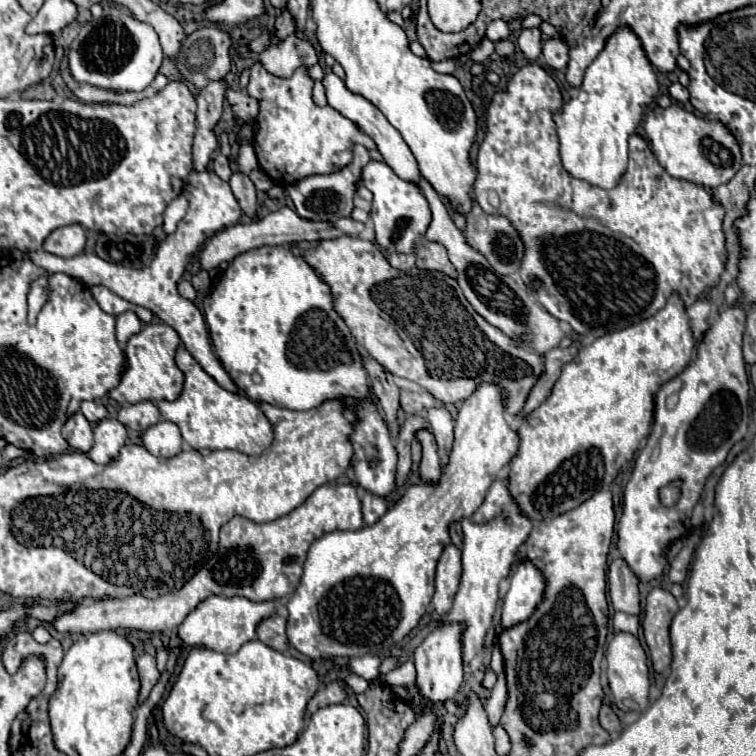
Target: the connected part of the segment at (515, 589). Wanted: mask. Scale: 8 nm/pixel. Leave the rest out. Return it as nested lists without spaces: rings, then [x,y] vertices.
[[[523,560],[511,576],[509,592],[503,600],[503,628],[511,628],[519,622],[525,622],[539,606],[545,594],[545,578],[539,568],[529,560]]]

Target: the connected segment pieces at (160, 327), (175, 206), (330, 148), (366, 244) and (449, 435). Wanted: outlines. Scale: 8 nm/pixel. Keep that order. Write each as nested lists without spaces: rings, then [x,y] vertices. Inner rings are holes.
[[[151,322],[145,324],[139,334],[135,334],[127,346],[125,346],[125,356],[127,356],[127,370],[121,374],[121,382],[117,388],[109,392],[113,400],[119,402],[125,400],[129,404],[137,404],[143,400],[169,400],[173,402],[179,398],[181,388],[183,388],[183,372],[175,364],[175,350],[179,346],[179,334],[165,322]]]
[[[181,194],[179,198],[175,198],[175,200],[167,206],[167,210],[165,210],[165,222],[163,222],[165,234],[173,234],[173,232],[175,232],[179,220],[181,220],[181,218],[185,216],[185,212],[187,212],[187,206],[189,206],[189,202],[187,202],[187,198],[185,198],[183,194]]]
[[[255,62],[251,68],[247,92],[259,100],[259,116],[255,122],[255,152],[259,166],[279,186],[293,184],[311,174],[331,174],[341,170],[351,162],[355,144],[375,148],[373,140],[337,110],[331,106],[315,106],[311,88],[313,80],[307,76],[307,68],[297,68],[291,78],[277,78],[269,74],[259,62]]]
[[[351,236],[321,240],[315,248],[305,250],[303,258],[323,278],[323,282],[329,284],[335,312],[343,318],[343,322],[347,322],[347,328],[351,330],[357,344],[361,344],[391,374],[421,384],[445,404],[467,398],[479,382],[495,382],[505,390],[507,412],[519,414],[523,410],[531,388],[543,374],[541,356],[531,348],[515,344],[501,330],[485,322],[471,308],[457,280],[443,274],[421,272],[419,268],[413,268],[411,272],[395,270],[373,242]]]
[[[431,408],[431,410],[427,410],[427,420],[431,424],[431,432],[433,432],[437,448],[439,448],[441,464],[447,466],[449,454],[451,454],[451,446],[453,446],[455,420],[453,420],[453,416],[445,408]]]

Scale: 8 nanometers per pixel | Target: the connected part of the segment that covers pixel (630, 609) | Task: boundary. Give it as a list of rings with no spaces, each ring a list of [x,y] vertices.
[[[623,558],[611,562],[607,582],[609,582],[609,596],[611,596],[613,610],[639,616],[641,612],[639,582]]]

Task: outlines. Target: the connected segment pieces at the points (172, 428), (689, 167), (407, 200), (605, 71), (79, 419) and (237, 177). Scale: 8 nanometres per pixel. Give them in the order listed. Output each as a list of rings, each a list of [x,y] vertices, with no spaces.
[[[163,420],[155,426],[151,426],[149,430],[145,430],[143,446],[155,456],[173,458],[175,454],[179,454],[183,450],[183,438],[181,438],[179,428],[173,422]]]
[[[671,104],[669,108],[649,108],[643,121],[643,130],[659,164],[677,180],[717,188],[721,184],[727,184],[743,166],[739,142],[727,126],[723,126],[719,120],[697,116],[681,108],[679,104]]]
[[[375,160],[363,168],[363,184],[373,192],[371,218],[375,224],[377,244],[389,252],[413,252],[415,240],[425,234],[431,222],[431,210],[419,186],[405,182],[385,162]]]
[[[619,28],[603,52],[589,64],[577,98],[553,114],[561,140],[563,168],[599,188],[615,188],[627,170],[627,140],[643,120],[645,108],[657,98],[659,86],[639,38],[629,28]]]
[[[77,412],[65,422],[63,438],[69,442],[71,448],[81,450],[81,452],[89,452],[93,446],[93,428],[87,422],[87,418],[81,412]]]
[[[231,162],[231,168],[233,168],[233,176],[231,176],[229,184],[231,184],[231,188],[233,188],[233,196],[237,198],[237,202],[239,202],[241,210],[243,210],[243,214],[247,214],[251,220],[257,220],[257,210],[255,210],[255,206],[257,206],[255,192],[257,192],[257,190],[255,190],[253,182],[249,180],[249,176],[239,174],[235,162]]]

